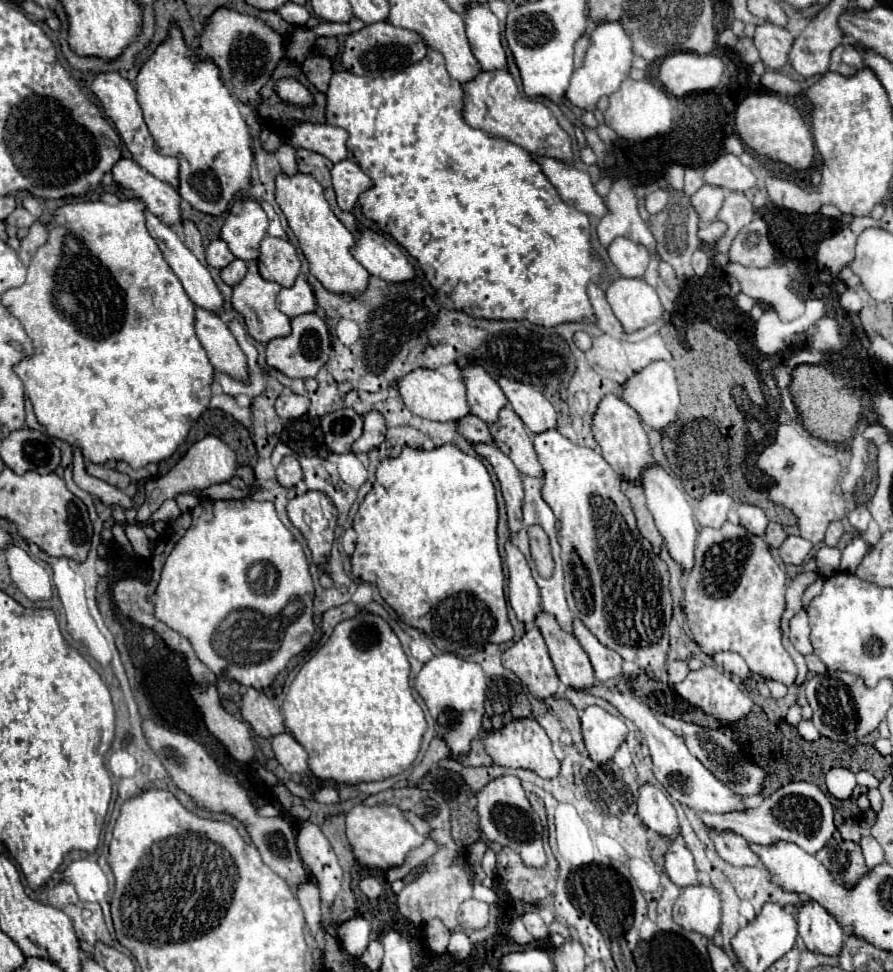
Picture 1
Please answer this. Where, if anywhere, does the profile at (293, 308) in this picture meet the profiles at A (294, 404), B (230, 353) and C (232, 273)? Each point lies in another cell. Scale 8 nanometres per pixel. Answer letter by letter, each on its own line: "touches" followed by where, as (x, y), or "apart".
A: apart
B: apart
C: apart

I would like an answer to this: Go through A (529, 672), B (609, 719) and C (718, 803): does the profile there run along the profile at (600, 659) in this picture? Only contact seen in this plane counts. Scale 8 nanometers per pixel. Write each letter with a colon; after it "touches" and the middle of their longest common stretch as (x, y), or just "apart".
A: apart
B: apart
C: touches (604, 682)

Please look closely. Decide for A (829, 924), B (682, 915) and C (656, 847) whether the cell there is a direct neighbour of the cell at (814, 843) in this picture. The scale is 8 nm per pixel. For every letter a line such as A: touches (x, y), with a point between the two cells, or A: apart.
A: apart
B: apart
C: apart

